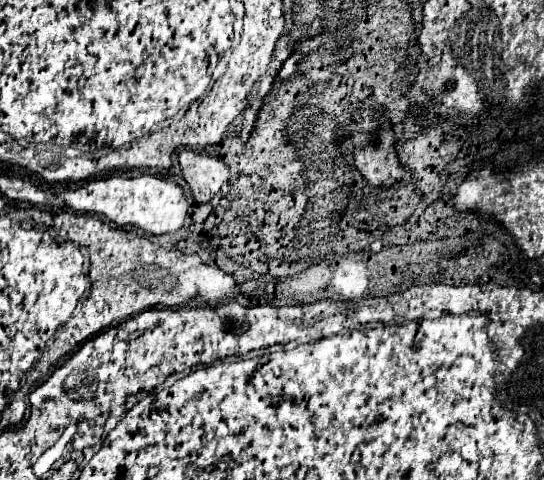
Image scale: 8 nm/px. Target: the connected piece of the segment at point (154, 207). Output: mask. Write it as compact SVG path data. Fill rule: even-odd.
M156 176L94 180L92 184L86 184L84 188L62 192L60 198L56 198L56 204L70 208L74 212L104 214L110 222L118 226L132 224L154 236L178 232L186 220L186 210L188 210L184 190L178 184L160 180Z

